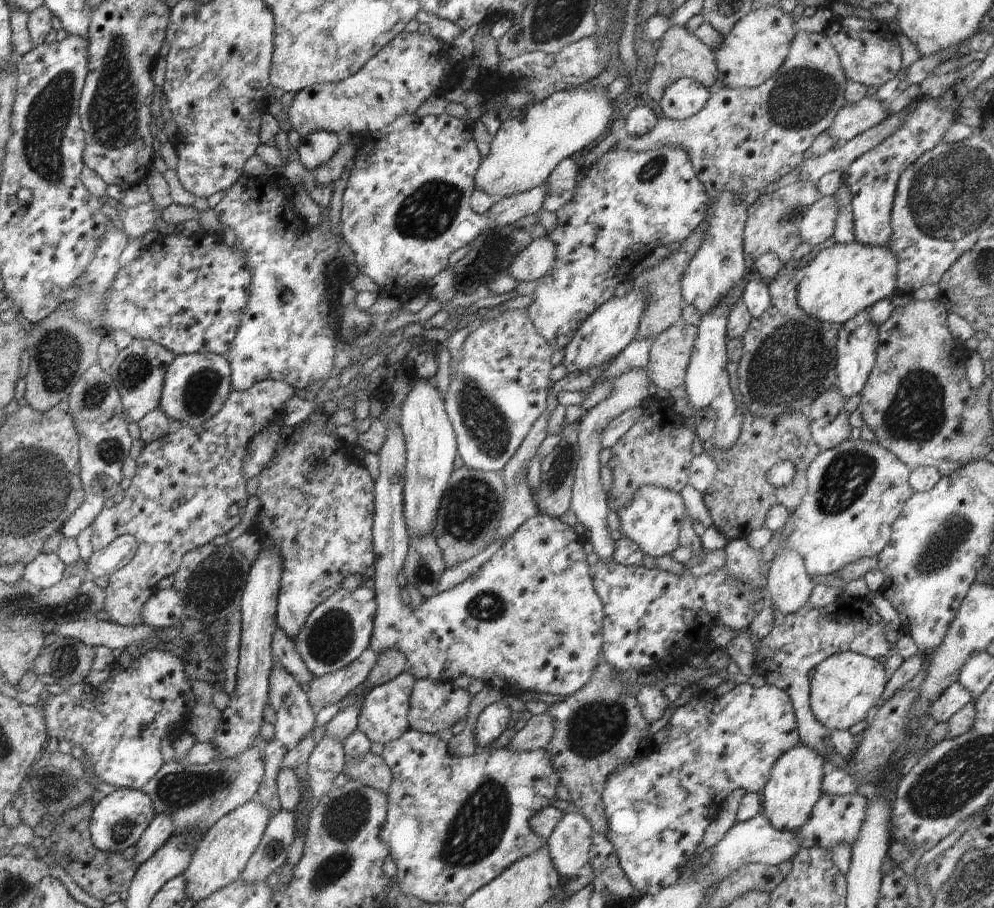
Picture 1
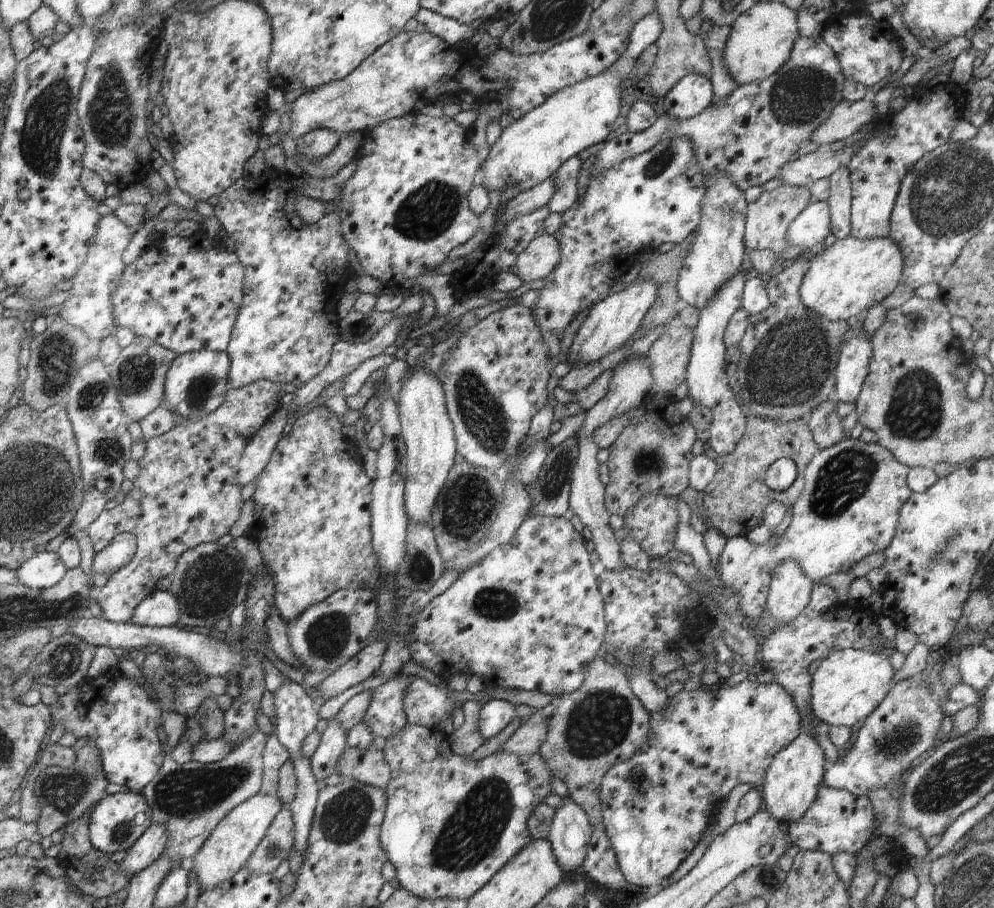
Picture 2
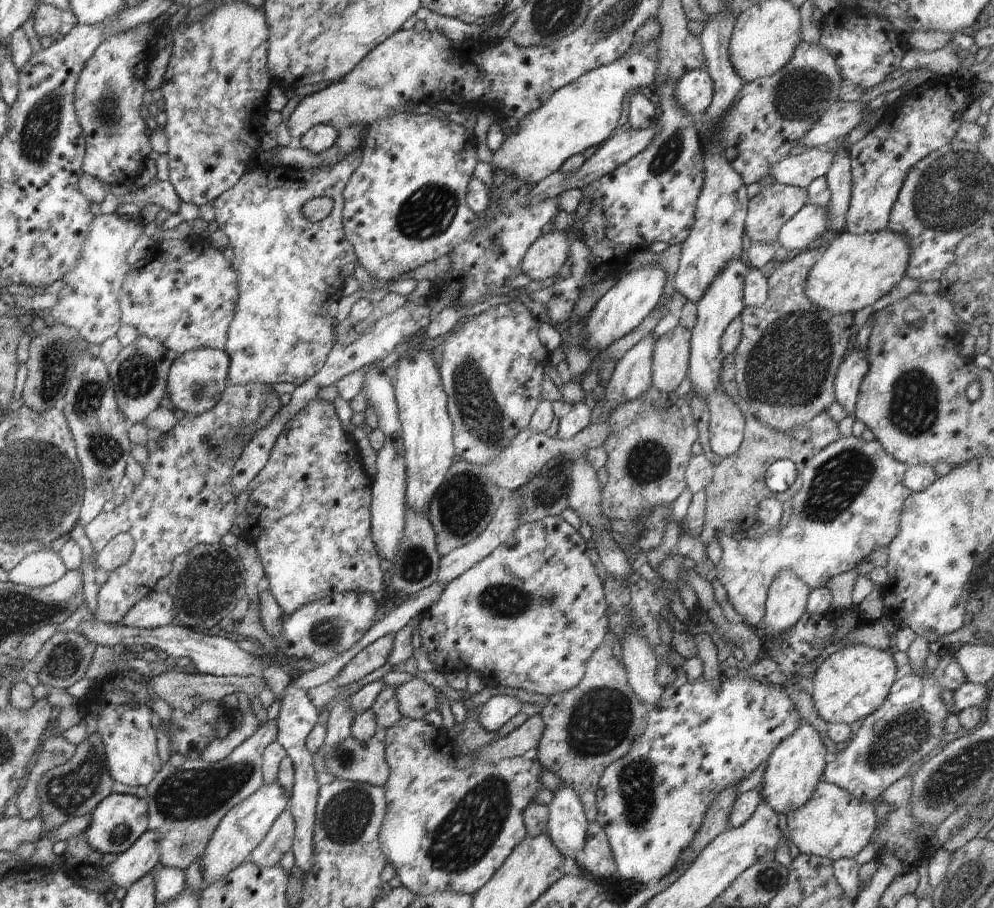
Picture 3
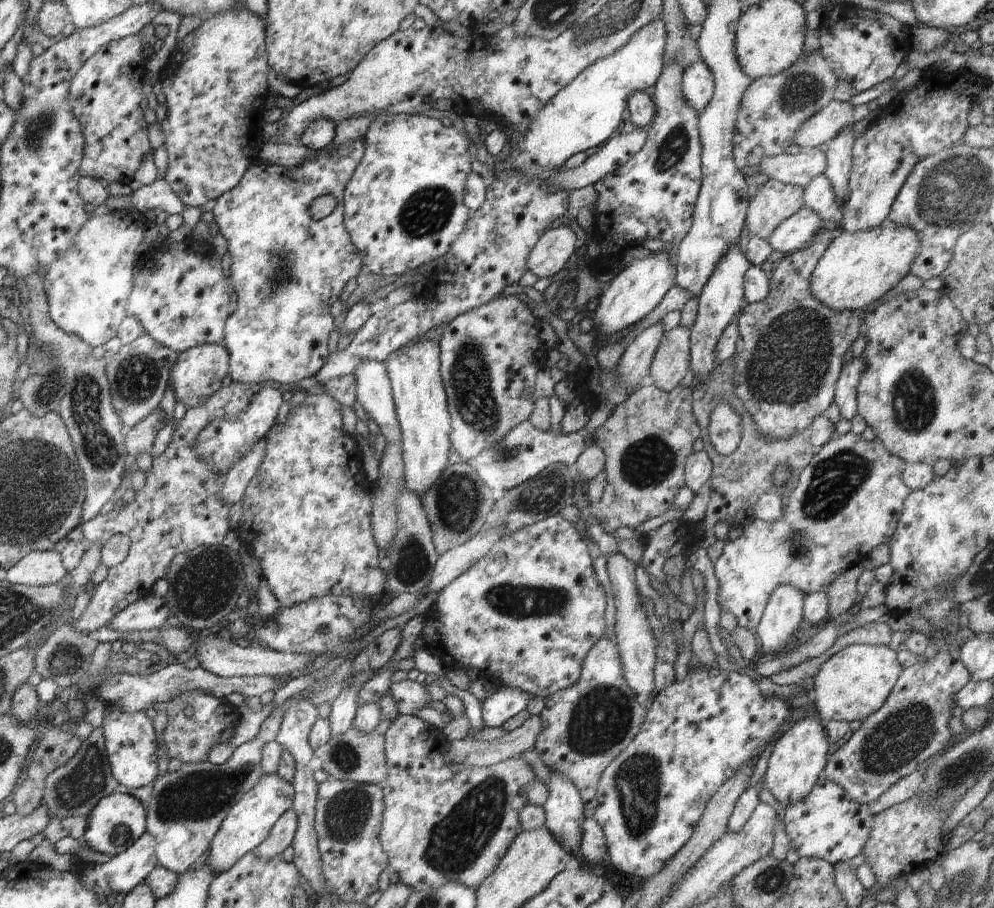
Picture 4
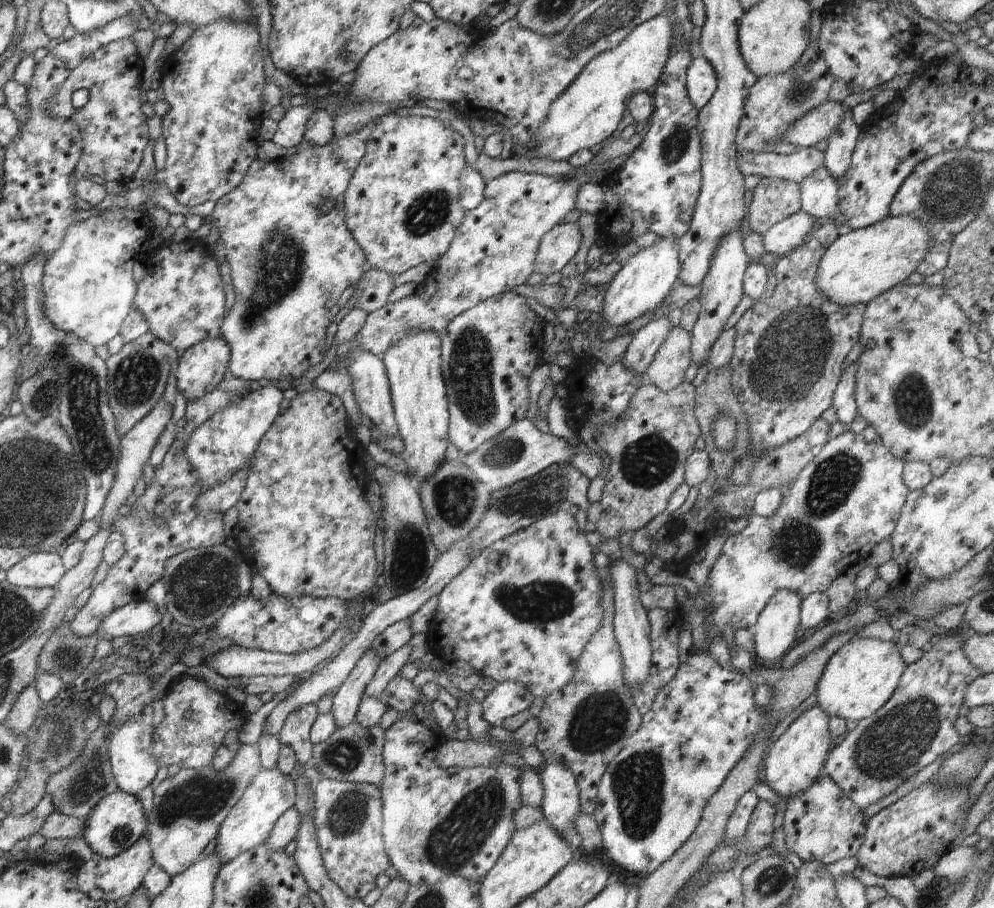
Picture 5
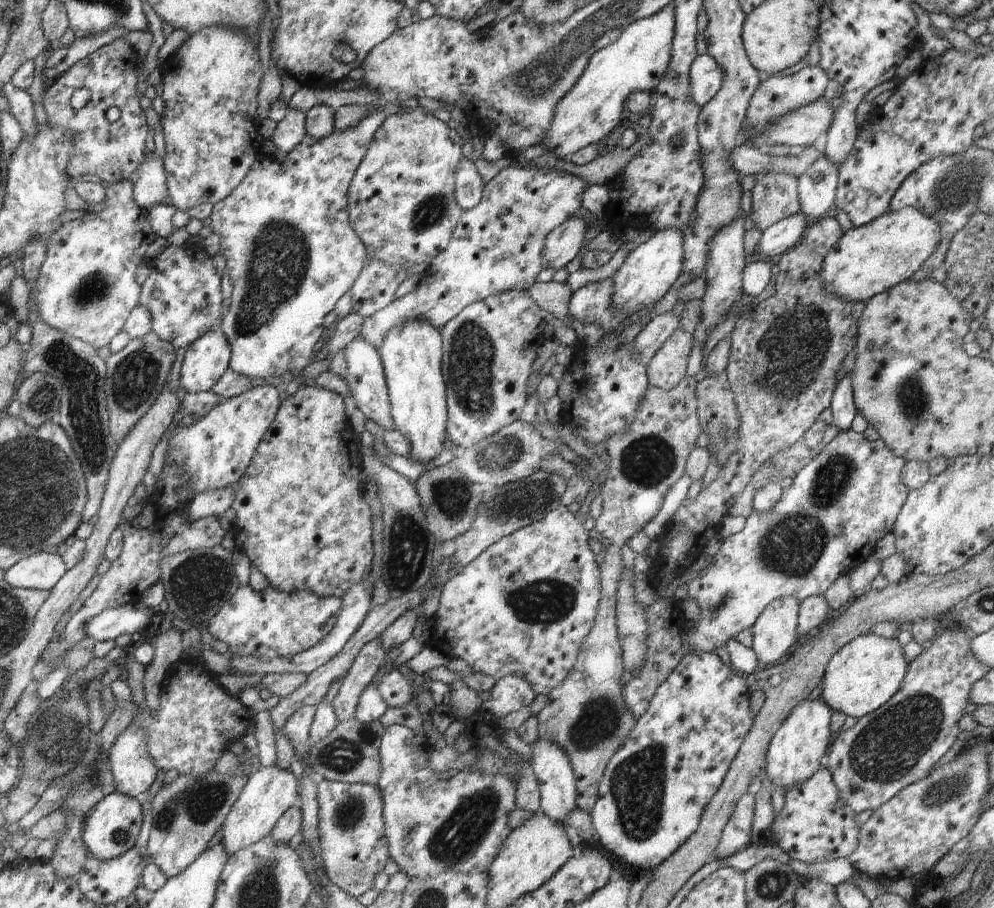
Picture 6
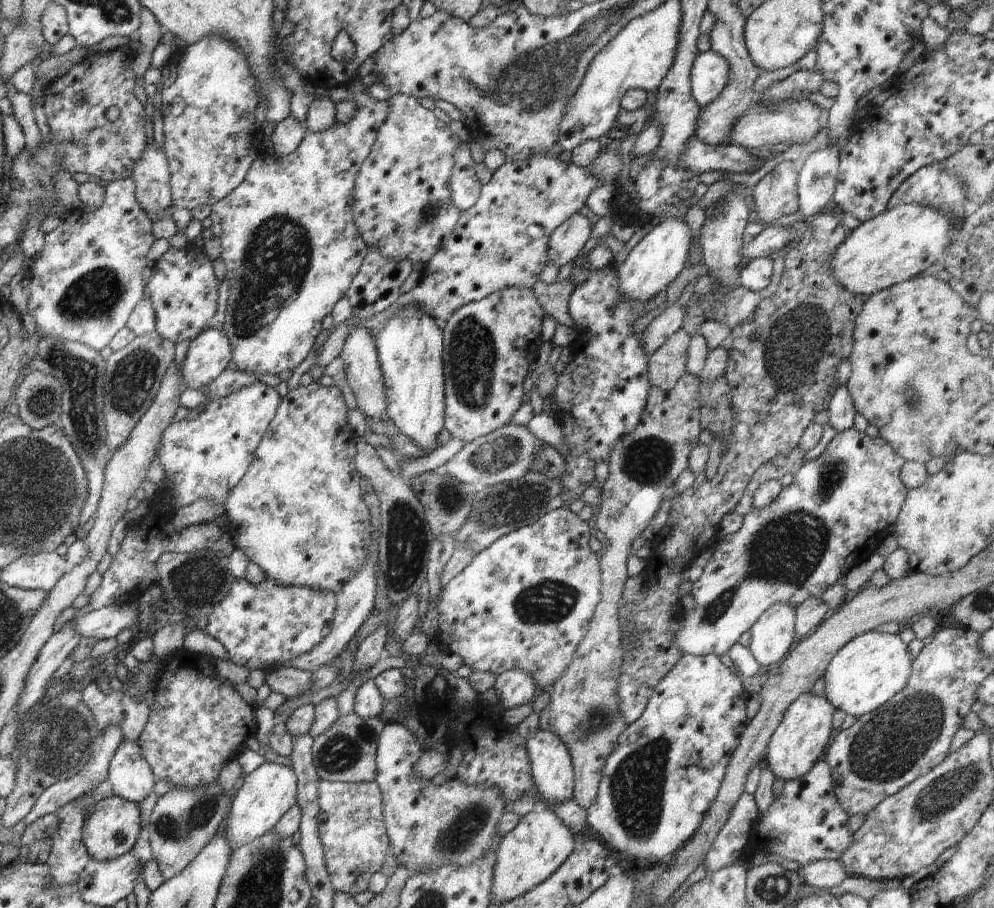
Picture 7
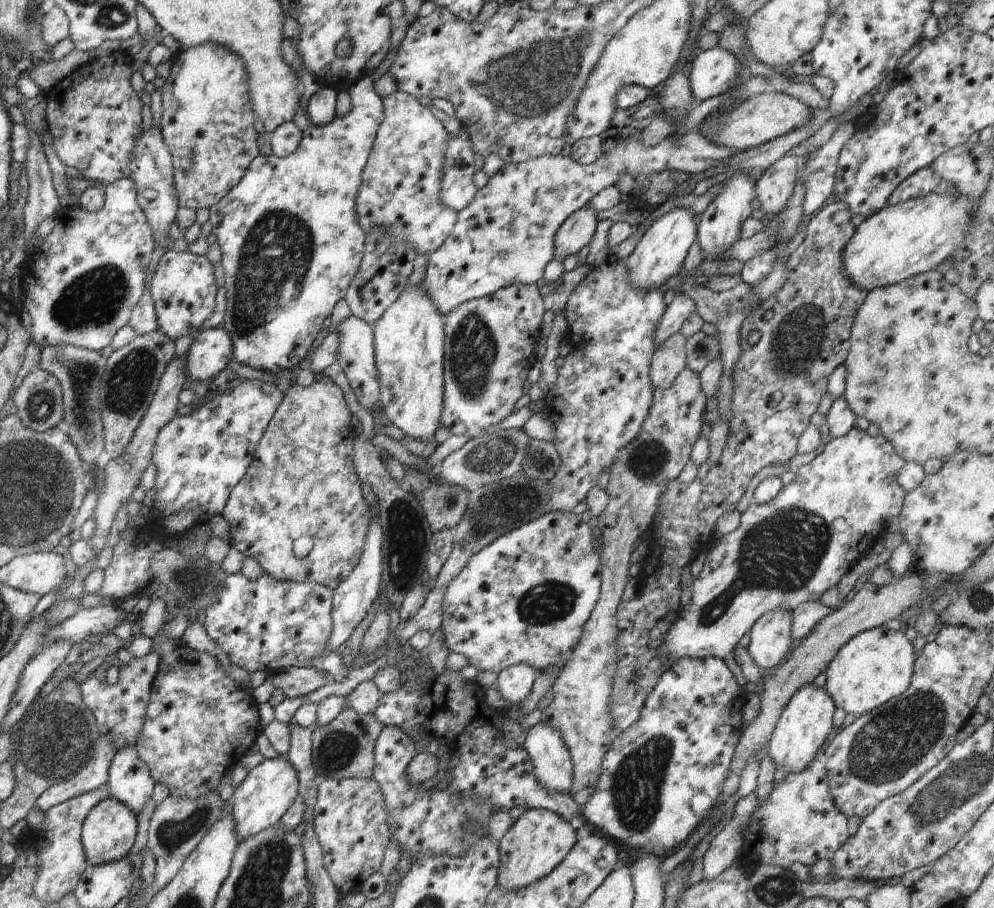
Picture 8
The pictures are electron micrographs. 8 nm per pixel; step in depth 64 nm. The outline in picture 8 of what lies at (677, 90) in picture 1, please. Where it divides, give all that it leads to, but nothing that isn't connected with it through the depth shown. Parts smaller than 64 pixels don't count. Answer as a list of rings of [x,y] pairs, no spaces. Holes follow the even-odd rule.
[[[724,48],[702,51],[692,61],[689,74],[690,90],[696,100],[703,102],[730,91],[740,78],[740,62]]]

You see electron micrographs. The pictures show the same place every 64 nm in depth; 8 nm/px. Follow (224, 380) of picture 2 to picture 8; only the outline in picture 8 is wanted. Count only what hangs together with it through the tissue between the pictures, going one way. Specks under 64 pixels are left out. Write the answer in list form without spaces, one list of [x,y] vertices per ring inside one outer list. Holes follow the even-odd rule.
[[[222,325],[196,334],[186,352],[186,372],[192,381],[216,377],[233,359],[233,344]]]

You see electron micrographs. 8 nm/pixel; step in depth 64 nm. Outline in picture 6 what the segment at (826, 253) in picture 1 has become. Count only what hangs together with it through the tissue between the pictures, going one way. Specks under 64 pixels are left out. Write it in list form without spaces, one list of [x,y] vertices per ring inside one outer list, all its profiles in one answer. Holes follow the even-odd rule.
[[[902,208],[900,212],[889,212],[872,220],[866,226],[852,227],[843,234],[837,244],[828,250],[828,254],[822,262],[822,272],[820,272],[822,286],[830,294],[846,298],[847,301],[865,303],[873,296],[912,278],[922,264],[934,254],[934,250],[938,248],[940,242],[940,226],[938,226],[938,222],[934,222],[934,218],[918,212],[916,208]]]

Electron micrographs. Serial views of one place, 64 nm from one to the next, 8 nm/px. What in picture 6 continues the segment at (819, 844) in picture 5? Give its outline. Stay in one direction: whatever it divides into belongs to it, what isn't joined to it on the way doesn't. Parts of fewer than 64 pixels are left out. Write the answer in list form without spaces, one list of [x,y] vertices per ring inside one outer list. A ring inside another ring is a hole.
[[[826,767],[818,768],[818,772],[812,774],[798,788],[792,786],[790,790],[786,790],[785,796],[786,804],[782,812],[774,813],[772,826],[764,834],[764,846],[776,845],[792,860],[800,860],[806,864],[847,858],[854,852],[858,846],[862,824],[854,820],[858,813],[854,812],[838,794],[838,789]]]

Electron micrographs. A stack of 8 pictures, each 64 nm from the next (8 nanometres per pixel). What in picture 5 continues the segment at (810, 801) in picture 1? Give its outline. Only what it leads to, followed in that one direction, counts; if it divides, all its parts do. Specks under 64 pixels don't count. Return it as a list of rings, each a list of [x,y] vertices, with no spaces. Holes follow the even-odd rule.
[[[815,705],[810,710],[802,711],[802,714],[772,744],[772,748],[764,760],[765,769],[761,777],[784,800],[806,792],[821,774],[829,750],[835,743],[835,740],[830,738],[828,720],[828,714]]]

